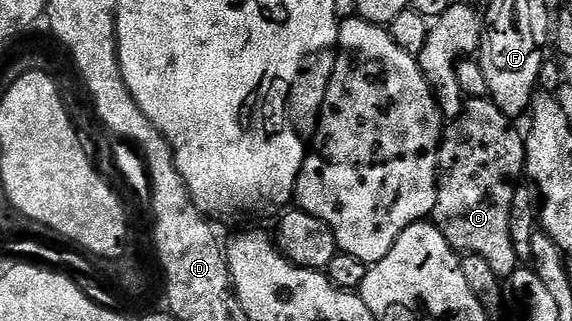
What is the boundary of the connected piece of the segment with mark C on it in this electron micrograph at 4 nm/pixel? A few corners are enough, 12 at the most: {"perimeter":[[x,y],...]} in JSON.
{"perimeter":[[491,99],[441,134],[432,224],[508,279],[525,137]]}

